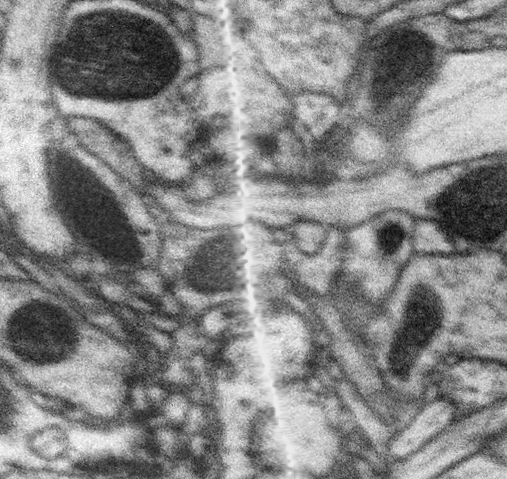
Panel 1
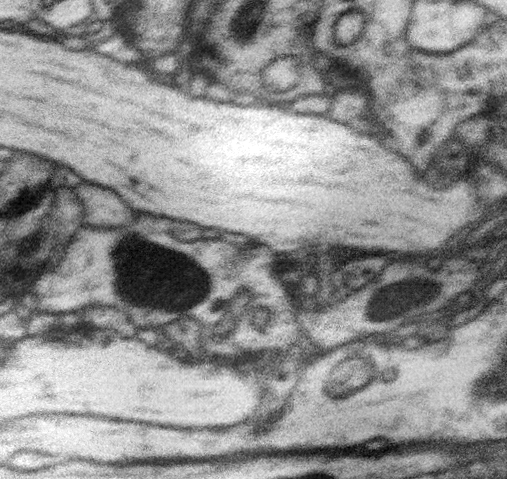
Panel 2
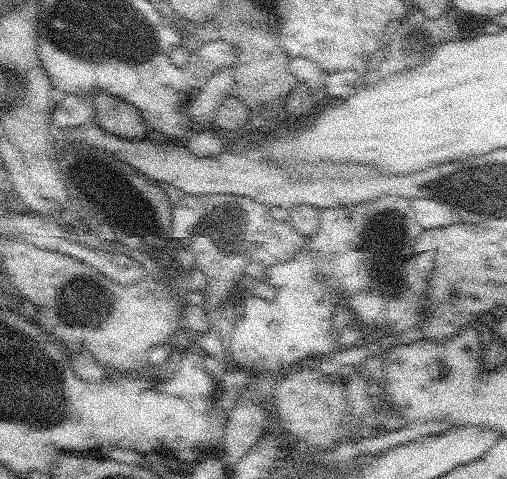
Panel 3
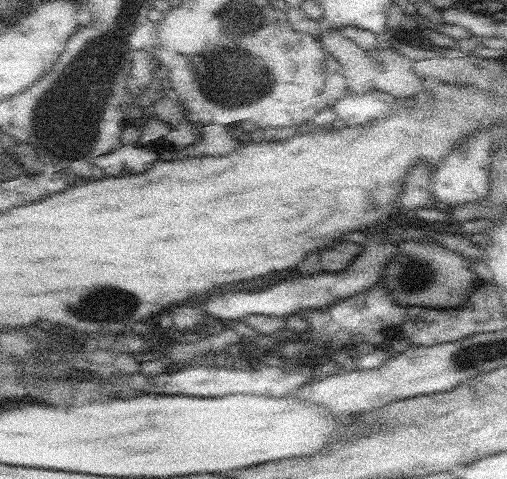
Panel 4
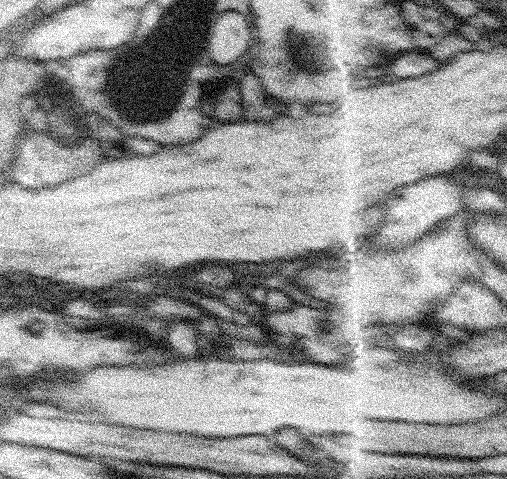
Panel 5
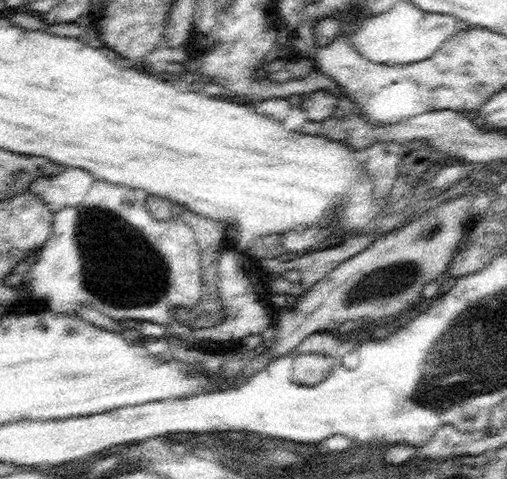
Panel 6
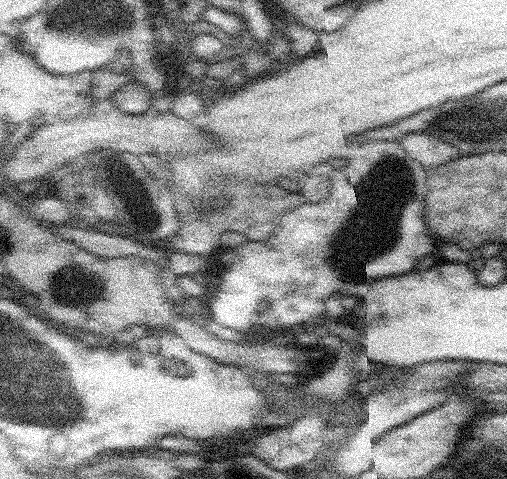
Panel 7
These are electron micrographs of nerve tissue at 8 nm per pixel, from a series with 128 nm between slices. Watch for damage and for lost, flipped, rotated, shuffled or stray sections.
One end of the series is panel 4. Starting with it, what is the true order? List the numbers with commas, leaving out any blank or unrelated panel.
4, 5, 2, 6, 7, 3, 1

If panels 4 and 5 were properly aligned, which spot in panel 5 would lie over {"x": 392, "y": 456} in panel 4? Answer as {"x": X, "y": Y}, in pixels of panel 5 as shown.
{"x": 414, "y": 441}

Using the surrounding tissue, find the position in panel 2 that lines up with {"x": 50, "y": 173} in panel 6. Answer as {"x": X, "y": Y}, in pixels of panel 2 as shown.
{"x": 78, "y": 182}

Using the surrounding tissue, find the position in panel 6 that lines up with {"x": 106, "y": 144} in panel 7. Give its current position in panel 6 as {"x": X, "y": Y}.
{"x": 371, "y": 139}

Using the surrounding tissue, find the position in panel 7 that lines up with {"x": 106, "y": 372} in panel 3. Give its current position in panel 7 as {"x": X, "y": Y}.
{"x": 98, "y": 356}

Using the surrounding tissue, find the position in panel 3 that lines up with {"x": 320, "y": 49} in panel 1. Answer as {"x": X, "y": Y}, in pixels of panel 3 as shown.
{"x": 342, "y": 30}

